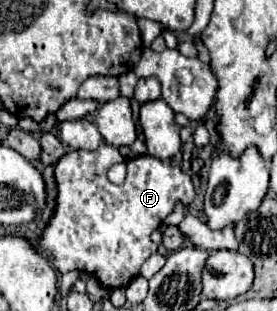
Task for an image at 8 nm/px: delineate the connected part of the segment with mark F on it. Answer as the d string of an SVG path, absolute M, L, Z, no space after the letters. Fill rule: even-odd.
M107 143L95 151L81 151L81 149L67 151L55 165L55 183L57 183L55 211L41 231L39 245L45 253L53 257L53 267L59 273L67 273L73 269L85 271L89 275L95 275L105 289L127 287L131 279L139 275L139 269L145 263L145 259L157 253L157 245L151 241L151 233L173 211L177 201L189 205L195 199L191 177L185 175L179 167L165 165L163 161L151 155L123 159L121 153ZM121 161L125 161L127 165L127 177L121 185L113 185L107 179L107 169Z

